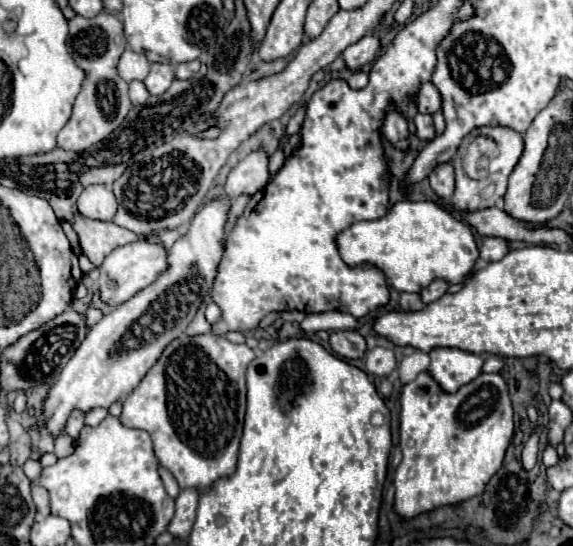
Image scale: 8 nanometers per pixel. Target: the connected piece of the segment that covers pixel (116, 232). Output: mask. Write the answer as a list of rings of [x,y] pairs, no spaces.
[[[78,211],[72,213],[72,217],[68,221],[72,223],[72,229],[80,237],[82,253],[88,255],[88,259],[94,265],[100,265],[106,259],[106,255],[112,253],[116,247],[132,243],[138,239],[136,233],[122,229],[116,223],[86,219],[84,215],[78,215]]]

